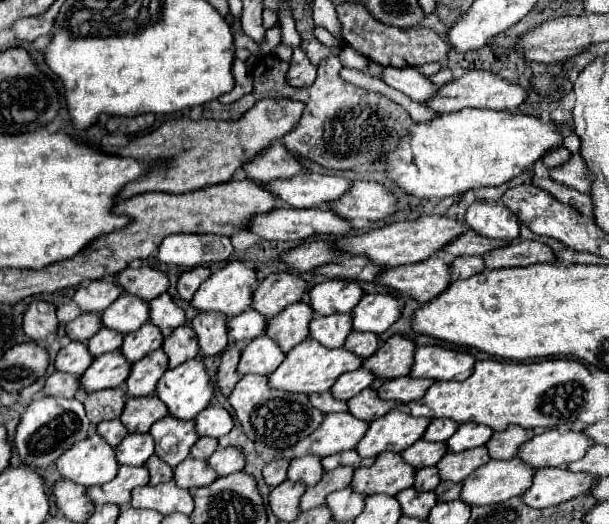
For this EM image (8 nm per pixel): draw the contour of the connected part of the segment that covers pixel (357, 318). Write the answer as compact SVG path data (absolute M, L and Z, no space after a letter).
M364 294L352 312L354 330L382 334L400 318L402 308L404 304L394 294Z

